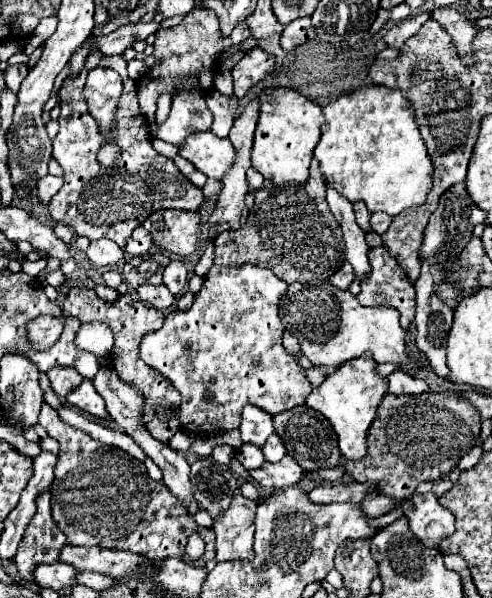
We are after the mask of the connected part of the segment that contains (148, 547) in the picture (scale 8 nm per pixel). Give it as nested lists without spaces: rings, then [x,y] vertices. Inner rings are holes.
[[[45,402],[39,414],[39,424],[51,438],[61,444],[59,462],[55,466],[55,480],[51,486],[51,510],[53,520],[67,536],[67,544],[127,550],[141,554],[153,562],[177,556],[193,566],[205,566],[207,560],[215,558],[213,530],[197,526],[183,502],[175,498],[175,494],[171,494],[161,482],[153,482],[147,476],[143,462],[119,448],[105,446],[85,432],[69,426]],[[195,530],[207,544],[203,558],[197,562],[189,560],[183,554],[187,536]]]

